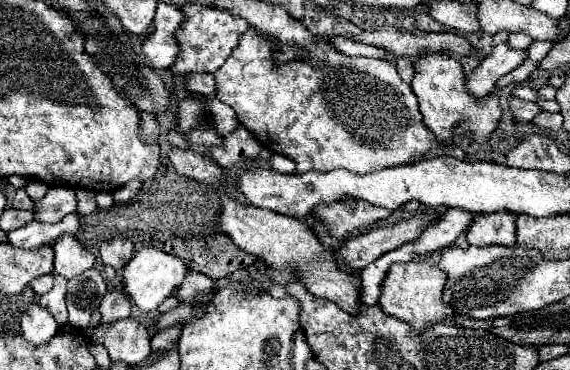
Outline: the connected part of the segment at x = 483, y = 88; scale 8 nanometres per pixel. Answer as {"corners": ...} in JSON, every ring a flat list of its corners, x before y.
{"corners":[[505,43,497,45,495,51,489,53,475,71,465,75,465,85,469,93,477,99,487,97,493,91,495,81,507,75,509,71,513,71,515,67,519,67,523,59,525,59,525,51,515,51]]}

